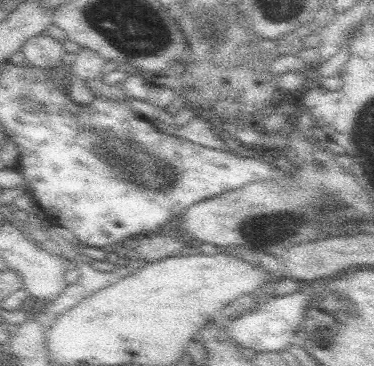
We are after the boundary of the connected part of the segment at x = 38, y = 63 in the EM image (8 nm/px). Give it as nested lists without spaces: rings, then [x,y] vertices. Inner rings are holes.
[[[47,33],[28,39],[21,50],[28,63],[42,71],[56,68],[70,59],[63,43]]]

